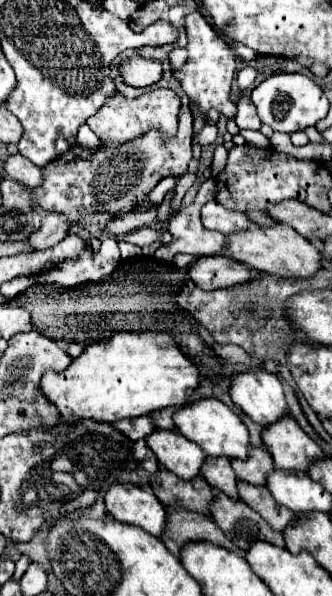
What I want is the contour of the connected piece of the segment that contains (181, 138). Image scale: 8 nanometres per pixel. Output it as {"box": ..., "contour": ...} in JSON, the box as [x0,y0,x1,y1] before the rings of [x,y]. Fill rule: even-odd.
{"box":[33,51,193,225],"contour":[[[123,51],[110,64],[110,77],[113,78],[117,91],[127,99],[134,99],[156,88],[173,89],[181,99],[177,135],[163,141],[163,135],[153,131],[153,133],[149,133],[137,141],[127,141],[121,145],[105,145],[105,141],[101,141],[101,145],[97,149],[87,149],[87,147],[75,145],[67,153],[59,155],[55,161],[45,165],[41,169],[43,183],[33,191],[33,199],[41,209],[45,209],[49,213],[61,213],[61,217],[67,219],[67,225],[81,223],[85,215],[95,213],[95,211],[99,213],[101,209],[105,209],[109,215],[115,215],[115,219],[119,219],[127,213],[135,213],[139,209],[141,211],[151,209],[153,207],[153,203],[149,201],[151,189],[165,177],[183,175],[187,171],[191,157],[193,157],[191,155],[193,117],[191,117],[191,109],[189,109],[189,97],[181,89],[181,85],[177,85],[177,79],[173,77],[173,69],[171,69],[169,59],[162,62],[163,75],[161,80],[149,87],[135,88],[126,85],[117,69],[122,59],[126,58],[127,52]],[[107,195],[115,195],[115,203],[113,203],[111,211],[109,211]]]}

